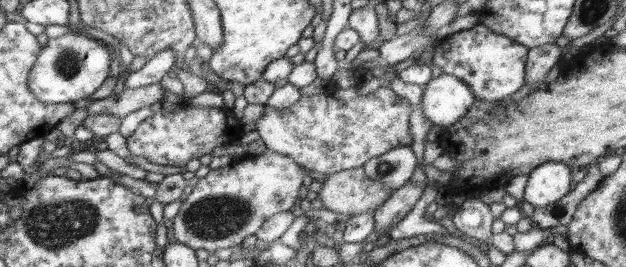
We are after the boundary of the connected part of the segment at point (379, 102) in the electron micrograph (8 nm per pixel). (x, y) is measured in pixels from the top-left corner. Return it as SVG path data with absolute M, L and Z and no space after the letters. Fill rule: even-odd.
M358 79L356 81L357 86L348 90L342 90L338 86L328 86L328 95L326 92L318 92L311 96L302 95L294 104L286 108L278 109L278 107L264 105L264 113L258 119L255 128L260 135L260 147L294 159L294 162L298 162L308 172L315 170L326 175L360 168L366 162L382 157L400 146L411 147L413 136L410 132L409 121L412 112L410 102L396 95L390 87L381 87L374 92L362 95L359 88L363 83L358 83Z

